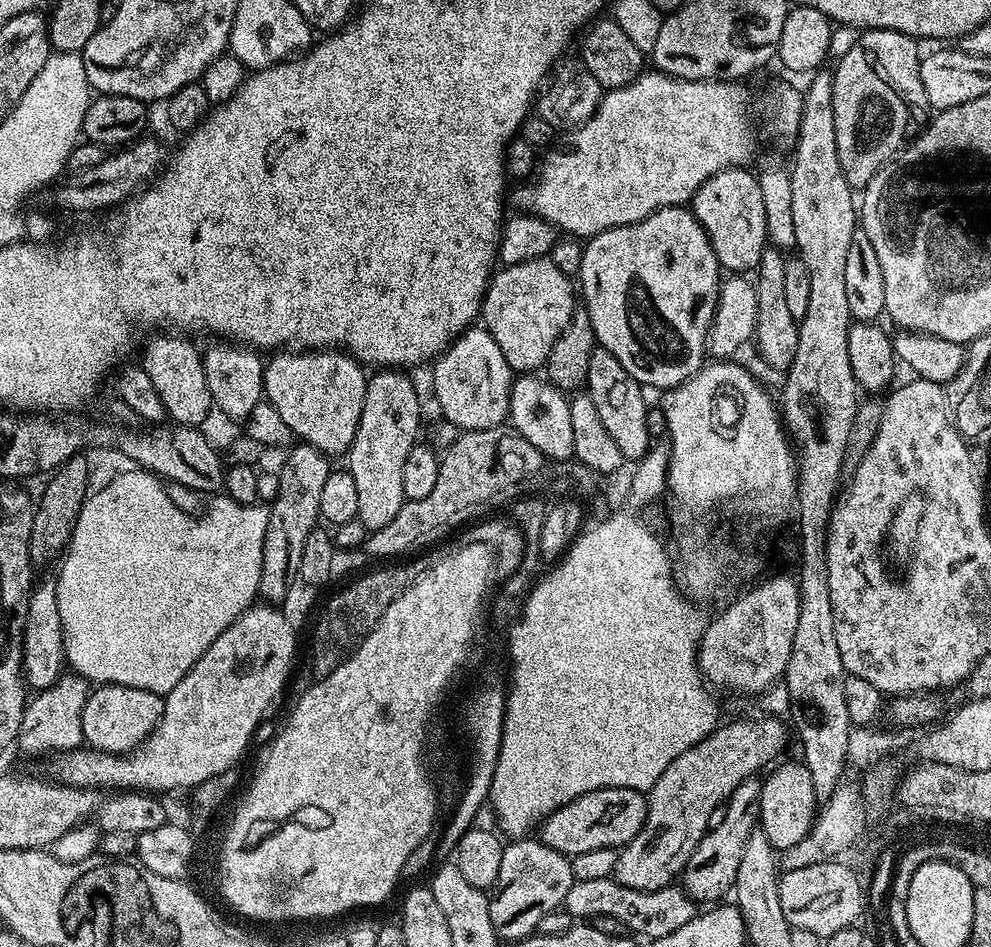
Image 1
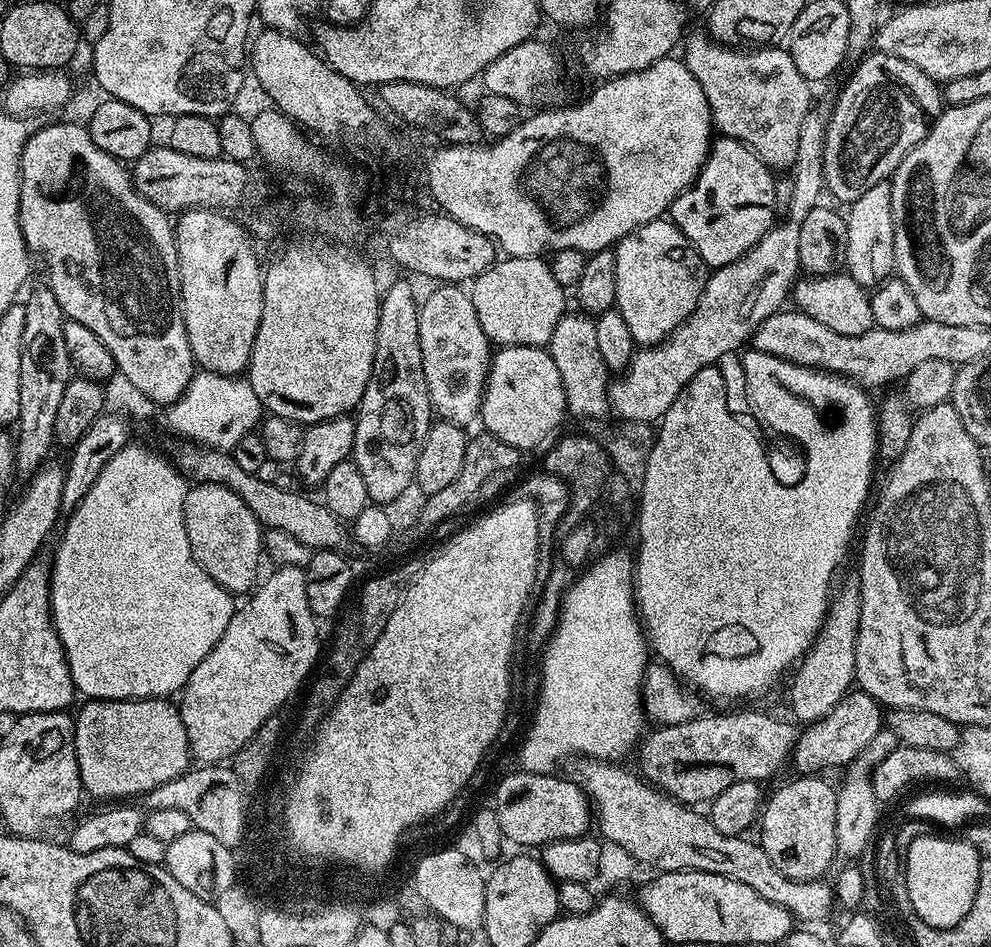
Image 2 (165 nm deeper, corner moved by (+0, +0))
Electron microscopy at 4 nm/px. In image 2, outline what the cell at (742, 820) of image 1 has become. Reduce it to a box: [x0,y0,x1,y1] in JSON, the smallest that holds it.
[798,690,885,769]

